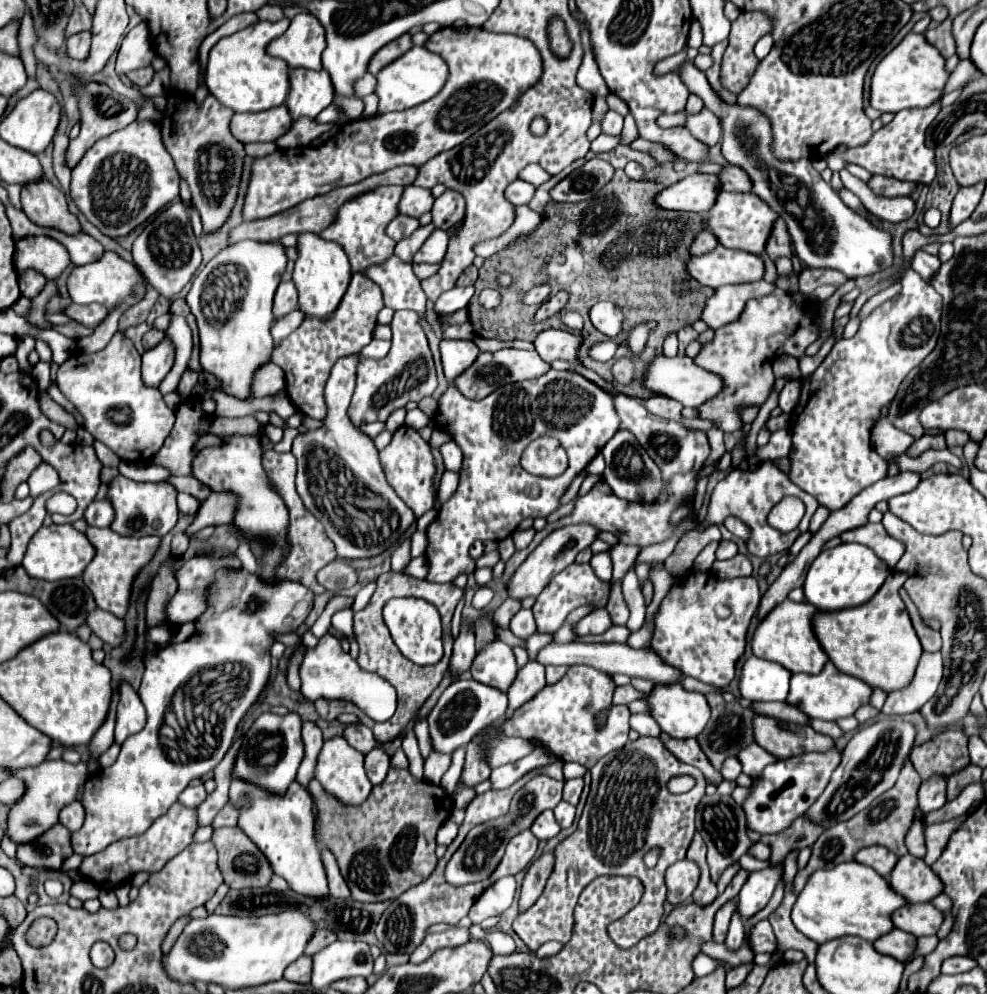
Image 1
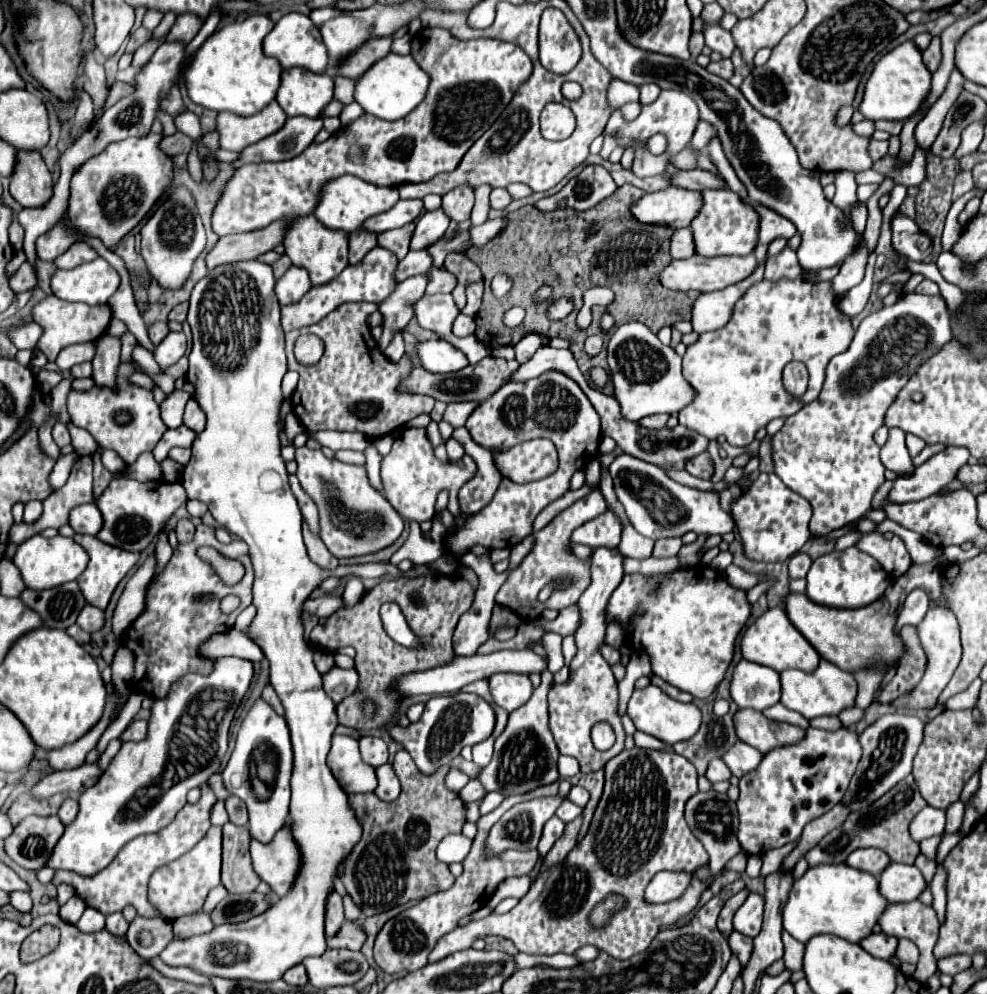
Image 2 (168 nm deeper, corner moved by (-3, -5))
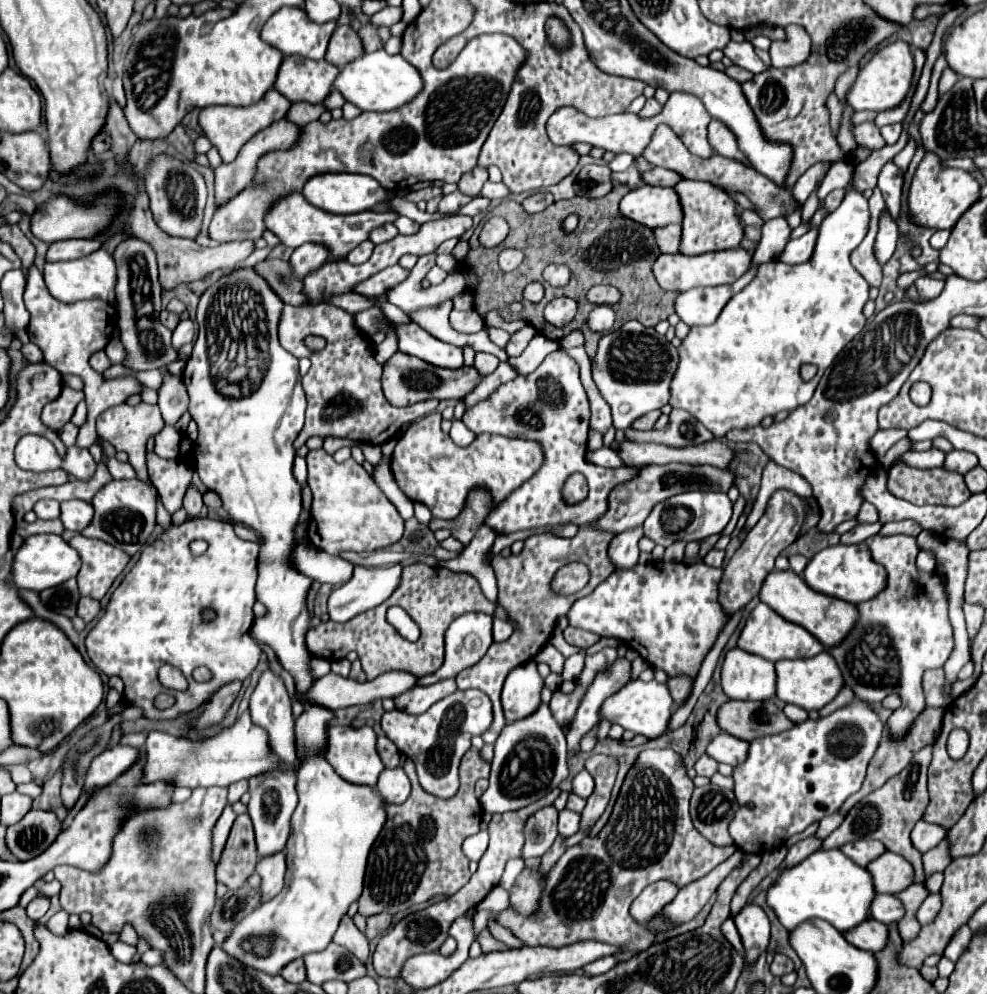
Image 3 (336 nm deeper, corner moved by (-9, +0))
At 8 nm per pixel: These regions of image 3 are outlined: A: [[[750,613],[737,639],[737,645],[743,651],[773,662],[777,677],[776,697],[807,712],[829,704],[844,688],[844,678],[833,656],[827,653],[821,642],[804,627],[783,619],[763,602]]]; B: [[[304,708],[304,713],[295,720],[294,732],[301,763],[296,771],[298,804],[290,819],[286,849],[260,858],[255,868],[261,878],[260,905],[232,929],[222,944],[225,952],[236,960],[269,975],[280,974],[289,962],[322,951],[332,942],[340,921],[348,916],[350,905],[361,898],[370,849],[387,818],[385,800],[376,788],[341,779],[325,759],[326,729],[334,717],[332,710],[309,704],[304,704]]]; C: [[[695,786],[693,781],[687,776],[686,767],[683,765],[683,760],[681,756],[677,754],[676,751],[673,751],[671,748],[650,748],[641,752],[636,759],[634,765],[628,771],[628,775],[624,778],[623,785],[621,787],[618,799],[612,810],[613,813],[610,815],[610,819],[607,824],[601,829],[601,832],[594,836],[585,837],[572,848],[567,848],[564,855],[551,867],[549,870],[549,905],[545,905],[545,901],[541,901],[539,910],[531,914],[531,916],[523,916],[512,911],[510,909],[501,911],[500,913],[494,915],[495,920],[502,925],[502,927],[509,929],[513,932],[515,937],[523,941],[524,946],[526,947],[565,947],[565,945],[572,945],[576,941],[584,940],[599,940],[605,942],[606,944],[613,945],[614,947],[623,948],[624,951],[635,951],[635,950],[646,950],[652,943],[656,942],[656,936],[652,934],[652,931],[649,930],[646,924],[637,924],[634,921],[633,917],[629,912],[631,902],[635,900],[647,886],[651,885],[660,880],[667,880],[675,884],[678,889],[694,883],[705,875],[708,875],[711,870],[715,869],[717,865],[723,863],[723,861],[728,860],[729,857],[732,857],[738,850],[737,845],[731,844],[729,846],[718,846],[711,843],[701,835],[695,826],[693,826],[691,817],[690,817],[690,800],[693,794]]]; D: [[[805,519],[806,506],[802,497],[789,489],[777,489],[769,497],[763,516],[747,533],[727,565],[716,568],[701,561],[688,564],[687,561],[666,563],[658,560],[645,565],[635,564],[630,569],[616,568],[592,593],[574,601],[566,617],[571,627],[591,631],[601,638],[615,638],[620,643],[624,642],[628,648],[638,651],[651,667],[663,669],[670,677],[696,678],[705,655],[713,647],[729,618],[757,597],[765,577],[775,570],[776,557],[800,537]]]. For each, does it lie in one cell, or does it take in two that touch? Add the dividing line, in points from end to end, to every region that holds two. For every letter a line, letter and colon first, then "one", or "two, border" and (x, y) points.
A: two, border (824, 650), (810, 657), (780, 658), (774, 664)
B: two, border (284, 852), (285, 874), (282, 888), (275, 896), (260, 904)
C: one
D: two, border (722, 568), (722, 574), (717, 584), (717, 599), (728, 618)

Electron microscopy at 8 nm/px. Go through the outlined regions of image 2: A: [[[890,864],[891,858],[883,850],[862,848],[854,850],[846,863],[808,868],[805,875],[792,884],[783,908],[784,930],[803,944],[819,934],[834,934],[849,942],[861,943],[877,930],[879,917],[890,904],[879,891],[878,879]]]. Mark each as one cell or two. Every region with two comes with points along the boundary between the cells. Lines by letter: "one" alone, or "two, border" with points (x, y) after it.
A: two, border (845, 863), (862, 871), (872, 873), (877, 877)

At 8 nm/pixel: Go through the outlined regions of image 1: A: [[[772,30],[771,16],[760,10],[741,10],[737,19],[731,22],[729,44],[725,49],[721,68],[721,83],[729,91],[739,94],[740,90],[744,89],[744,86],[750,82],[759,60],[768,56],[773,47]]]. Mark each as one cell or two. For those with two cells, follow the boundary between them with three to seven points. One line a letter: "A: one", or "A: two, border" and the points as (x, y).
A: two, border (770, 34), (765, 34), (753, 46), (753, 52), (758, 60)

